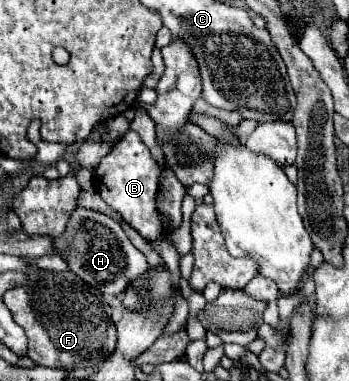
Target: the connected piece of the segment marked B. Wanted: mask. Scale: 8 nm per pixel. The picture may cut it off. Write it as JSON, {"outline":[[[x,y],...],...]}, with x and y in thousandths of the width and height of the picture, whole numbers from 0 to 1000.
{"outline":[[[364,341],[352,362],[341,362],[324,394],[284,425],[272,457],[272,499],[289,520],[347,562],[347,572],[381,593],[415,630],[438,635],[467,619],[467,572],[450,546],[450,504],[461,472],[461,441],[438,420],[427,388],[410,378],[387,341]]]}

